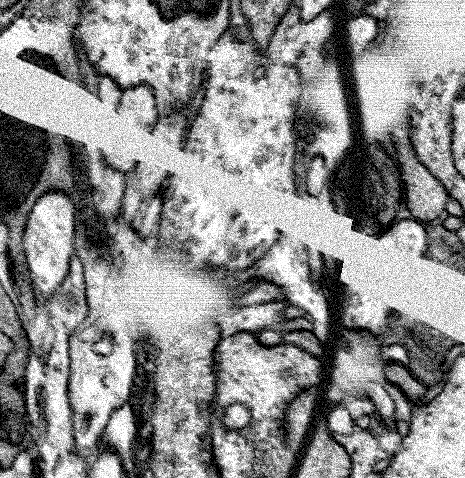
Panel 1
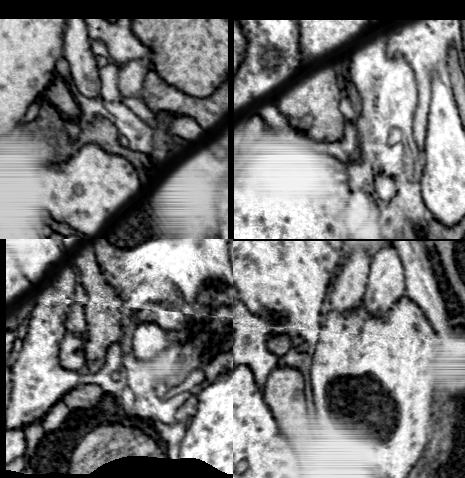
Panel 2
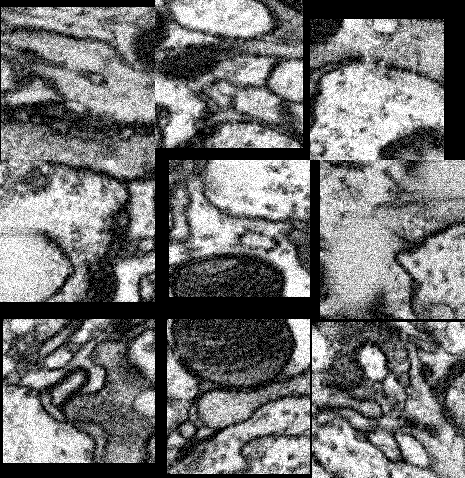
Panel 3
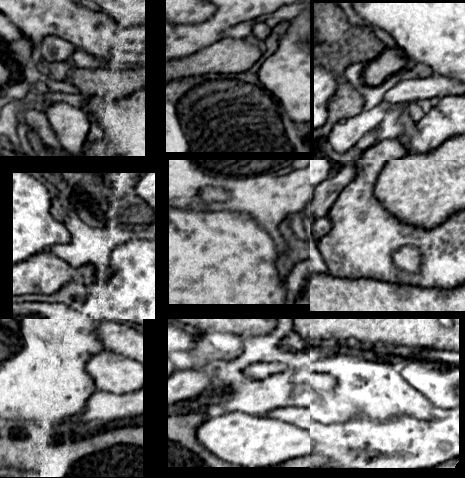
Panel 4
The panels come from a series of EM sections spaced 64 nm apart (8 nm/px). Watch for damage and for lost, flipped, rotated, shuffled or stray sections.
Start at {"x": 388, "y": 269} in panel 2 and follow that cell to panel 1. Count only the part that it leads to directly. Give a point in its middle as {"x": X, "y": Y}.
{"x": 137, "y": 114}

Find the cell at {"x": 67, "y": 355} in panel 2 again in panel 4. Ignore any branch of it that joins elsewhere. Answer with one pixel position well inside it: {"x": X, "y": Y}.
{"x": 53, "y": 49}

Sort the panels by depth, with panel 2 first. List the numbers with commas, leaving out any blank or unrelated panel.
2, 4, 1, 3

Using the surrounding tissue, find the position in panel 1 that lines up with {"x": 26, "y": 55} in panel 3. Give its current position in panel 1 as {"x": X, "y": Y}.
{"x": 89, "y": 421}

